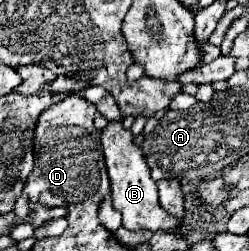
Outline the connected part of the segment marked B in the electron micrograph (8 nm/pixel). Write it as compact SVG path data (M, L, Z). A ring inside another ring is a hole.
M110 120L108 126L100 132L102 138L102 148L104 148L104 158L108 166L108 176L110 176L110 186L112 186L112 200L114 208L120 210L122 214L122 226L126 230L138 230L138 228L148 228L148 230L164 230L172 232L176 226L182 224L180 218L174 218L166 214L166 210L160 208L158 204L158 188L156 182L150 176L150 168L146 164L144 152L140 146L132 142L132 132L122 126L122 122Z

